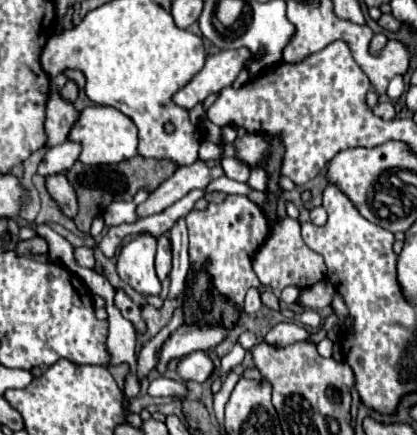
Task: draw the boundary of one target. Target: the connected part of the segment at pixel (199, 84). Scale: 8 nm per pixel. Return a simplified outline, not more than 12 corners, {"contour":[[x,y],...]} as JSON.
{"contour":[[248,51],[206,57],[202,71],[172,97],[190,111],[230,87]]}

